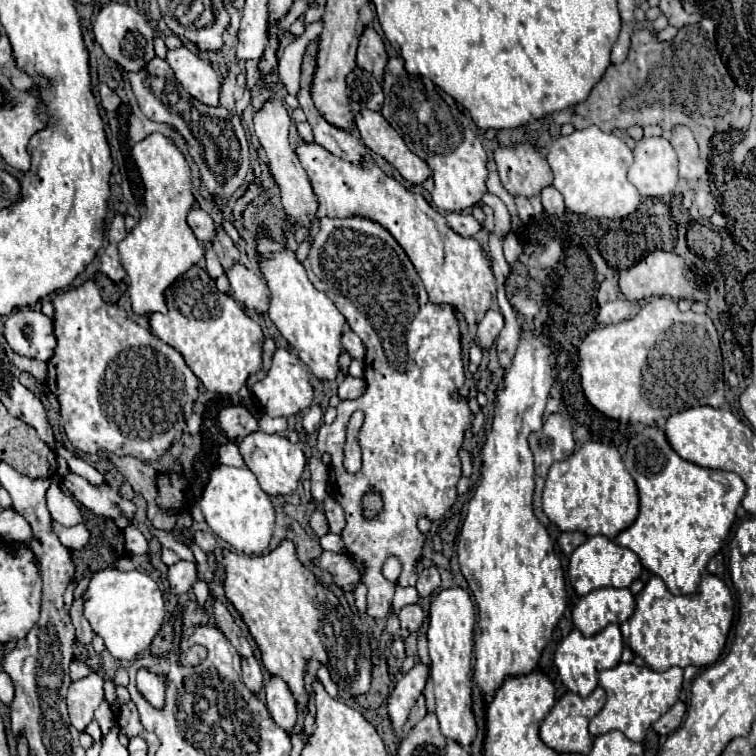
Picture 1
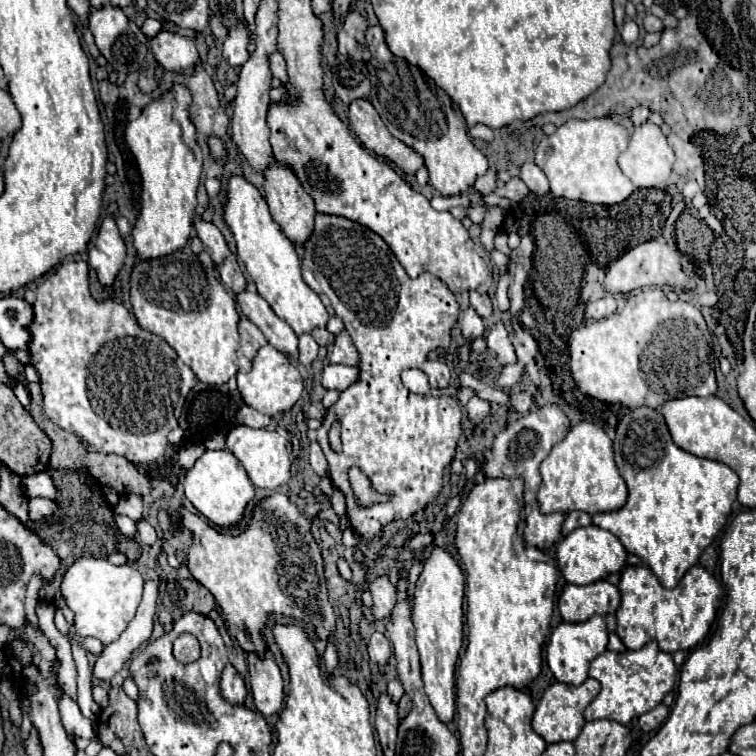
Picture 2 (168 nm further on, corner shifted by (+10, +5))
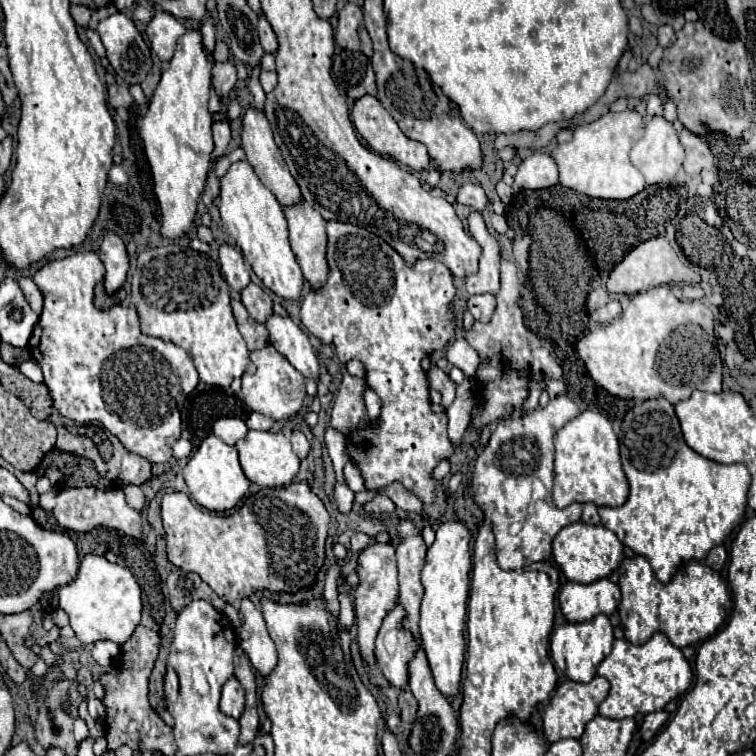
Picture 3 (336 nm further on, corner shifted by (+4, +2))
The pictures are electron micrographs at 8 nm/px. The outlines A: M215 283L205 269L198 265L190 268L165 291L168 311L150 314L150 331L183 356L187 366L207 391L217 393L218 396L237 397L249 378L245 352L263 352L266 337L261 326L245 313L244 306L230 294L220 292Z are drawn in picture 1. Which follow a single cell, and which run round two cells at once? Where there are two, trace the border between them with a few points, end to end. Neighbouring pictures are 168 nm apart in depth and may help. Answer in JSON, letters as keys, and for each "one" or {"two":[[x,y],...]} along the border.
{"A":"one"}

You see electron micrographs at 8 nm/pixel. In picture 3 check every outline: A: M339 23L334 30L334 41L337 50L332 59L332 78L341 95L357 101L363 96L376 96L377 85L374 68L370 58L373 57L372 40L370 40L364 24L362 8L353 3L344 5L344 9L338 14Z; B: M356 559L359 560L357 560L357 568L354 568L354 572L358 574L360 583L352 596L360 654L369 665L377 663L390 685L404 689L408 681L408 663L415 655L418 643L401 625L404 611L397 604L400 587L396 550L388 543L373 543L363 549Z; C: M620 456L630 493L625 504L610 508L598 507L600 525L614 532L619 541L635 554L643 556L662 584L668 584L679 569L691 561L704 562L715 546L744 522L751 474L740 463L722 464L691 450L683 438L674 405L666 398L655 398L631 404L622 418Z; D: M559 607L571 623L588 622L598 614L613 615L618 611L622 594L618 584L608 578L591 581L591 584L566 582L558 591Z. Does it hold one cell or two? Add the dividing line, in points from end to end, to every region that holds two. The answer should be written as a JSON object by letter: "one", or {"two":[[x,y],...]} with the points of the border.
{"A":{"two":[[337,48],[360,51],[369,58]]},"B":{"two":[[396,603],[386,614],[376,633],[373,651],[373,659],[375,661]]},"C":"one","D":"one"}

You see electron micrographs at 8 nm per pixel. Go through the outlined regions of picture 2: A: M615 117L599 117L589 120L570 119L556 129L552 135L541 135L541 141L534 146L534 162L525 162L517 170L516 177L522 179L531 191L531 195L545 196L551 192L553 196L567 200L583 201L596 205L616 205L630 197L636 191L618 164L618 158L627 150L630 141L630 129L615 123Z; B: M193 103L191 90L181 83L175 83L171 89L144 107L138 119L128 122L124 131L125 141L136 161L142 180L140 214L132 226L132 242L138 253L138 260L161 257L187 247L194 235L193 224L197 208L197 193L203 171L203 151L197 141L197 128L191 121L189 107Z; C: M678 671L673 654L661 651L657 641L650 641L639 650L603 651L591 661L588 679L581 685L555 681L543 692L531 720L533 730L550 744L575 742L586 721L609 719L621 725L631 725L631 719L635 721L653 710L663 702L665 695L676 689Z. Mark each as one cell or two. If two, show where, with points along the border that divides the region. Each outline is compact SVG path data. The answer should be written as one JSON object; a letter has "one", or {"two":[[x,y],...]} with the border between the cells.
{"A":{"two":[[533,162],[546,177],[550,191]]},"B":"one","C":{"two":[[588,677],[594,678],[600,684],[600,689],[583,711],[583,717],[586,720]]}}

